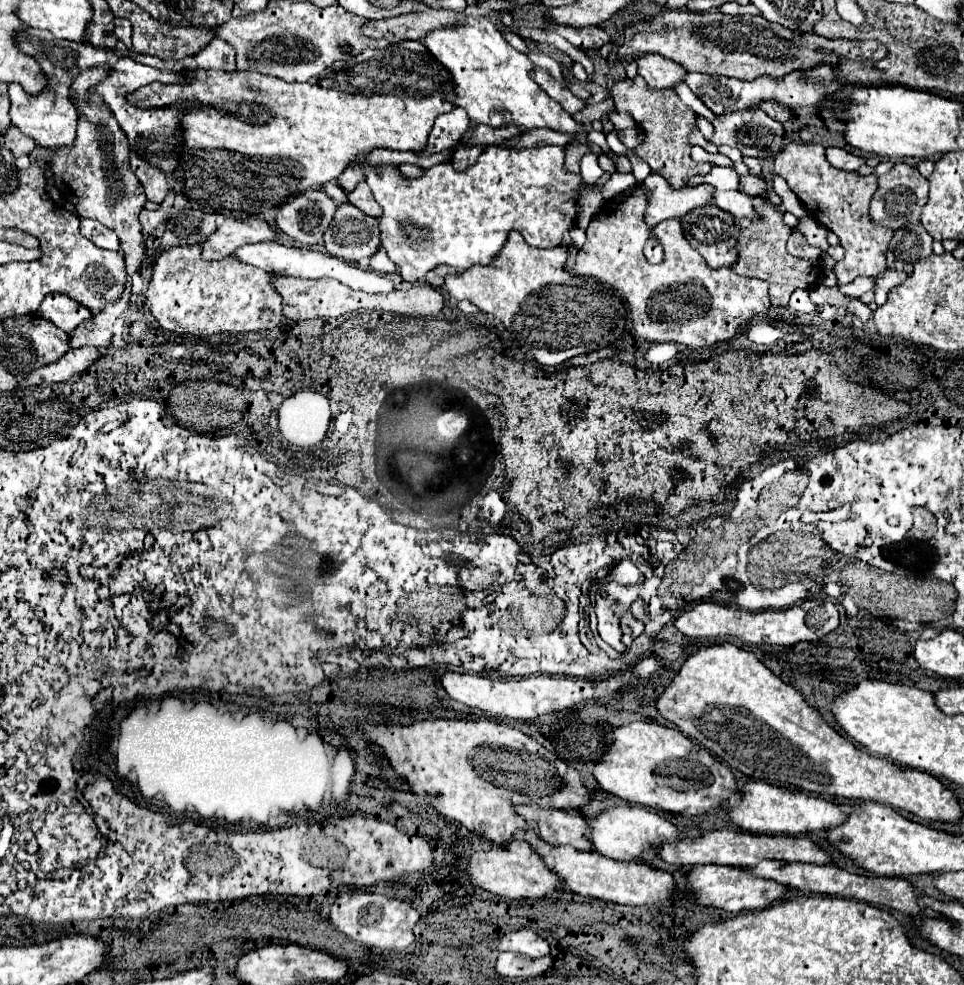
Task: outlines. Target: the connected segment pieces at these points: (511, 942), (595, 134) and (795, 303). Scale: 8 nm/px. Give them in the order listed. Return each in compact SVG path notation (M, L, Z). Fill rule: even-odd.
M530 928L514 930L514 932L500 936L498 950L518 952L518 954L524 954L524 956L530 956L530 958L540 958L540 956L550 954L548 942L542 936L538 936L536 932L532 932Z
M596 130L589 131L588 139L592 143L595 143L598 146L600 146L605 154L611 155L613 153L613 151L609 148L607 144L606 135L601 131L596 131Z
M796 290L790 298L790 304L788 304L792 310L798 310L798 312L812 312L816 306L810 302L808 298L808 290Z

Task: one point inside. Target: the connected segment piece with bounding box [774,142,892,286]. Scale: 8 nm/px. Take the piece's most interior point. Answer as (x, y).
(839, 200)

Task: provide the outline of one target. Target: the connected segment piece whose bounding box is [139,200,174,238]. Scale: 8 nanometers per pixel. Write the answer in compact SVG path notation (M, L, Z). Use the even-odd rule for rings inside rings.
M172 200L172 204L168 204L168 202L163 201L160 205L160 208L156 211L150 211L150 210L147 210L147 209L143 209L140 212L139 220L140 220L140 223L141 223L141 226L142 226L142 234L144 234L144 238L148 238L149 233L152 230L154 230L156 227L158 227L159 224L166 221L166 215L172 209L173 202L174 202L174 200Z

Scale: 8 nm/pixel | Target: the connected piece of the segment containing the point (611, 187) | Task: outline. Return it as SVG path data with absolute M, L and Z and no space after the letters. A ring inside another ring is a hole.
M614 173L601 189L601 195L605 200L616 198L618 194L636 184L636 179L632 173Z

